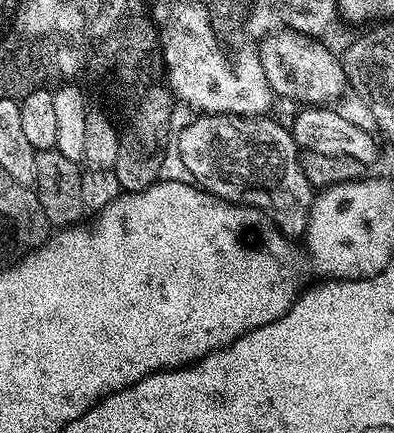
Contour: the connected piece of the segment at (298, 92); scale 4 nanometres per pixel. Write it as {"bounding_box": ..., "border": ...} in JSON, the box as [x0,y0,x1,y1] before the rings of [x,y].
{"bounding_box":[258,30,347,105],"border":[[[283,30],[262,39],[258,45],[260,65],[264,69],[267,85],[275,96],[295,99],[298,105],[326,105],[342,90],[347,90],[346,74],[341,58],[333,55],[322,44],[321,38],[313,35],[301,35],[298,31]]]}

